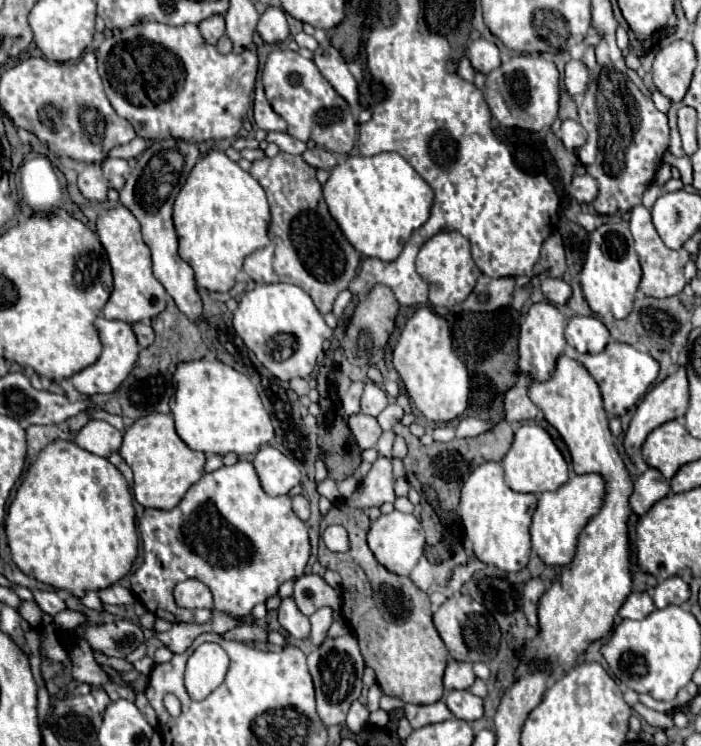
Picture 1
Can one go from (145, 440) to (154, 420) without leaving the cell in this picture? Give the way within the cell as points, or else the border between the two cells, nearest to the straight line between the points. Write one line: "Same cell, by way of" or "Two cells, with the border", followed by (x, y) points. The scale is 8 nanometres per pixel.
Same cell, by way of (152, 431)

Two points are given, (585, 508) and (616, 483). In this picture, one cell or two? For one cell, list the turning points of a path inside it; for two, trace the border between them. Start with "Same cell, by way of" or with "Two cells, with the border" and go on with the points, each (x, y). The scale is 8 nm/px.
Two cells, with the border (577, 547), (579, 534), (587, 525), (587, 522), (601, 510), (603, 498), (606, 494), (606, 486), (603, 477), (598, 474), (578, 475), (571, 473)

